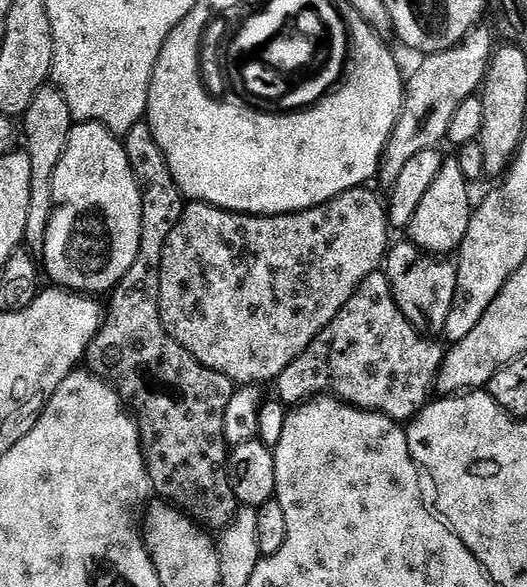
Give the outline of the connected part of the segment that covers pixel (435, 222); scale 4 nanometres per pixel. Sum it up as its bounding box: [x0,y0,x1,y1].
[407,157,475,256]

